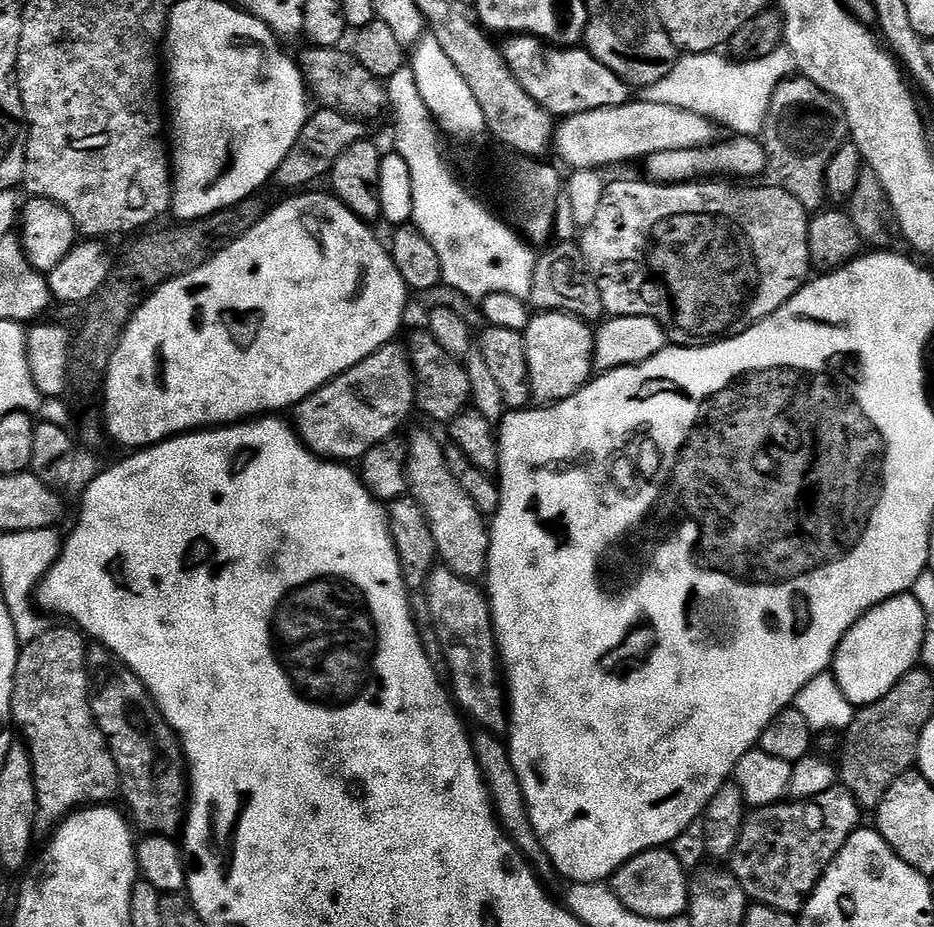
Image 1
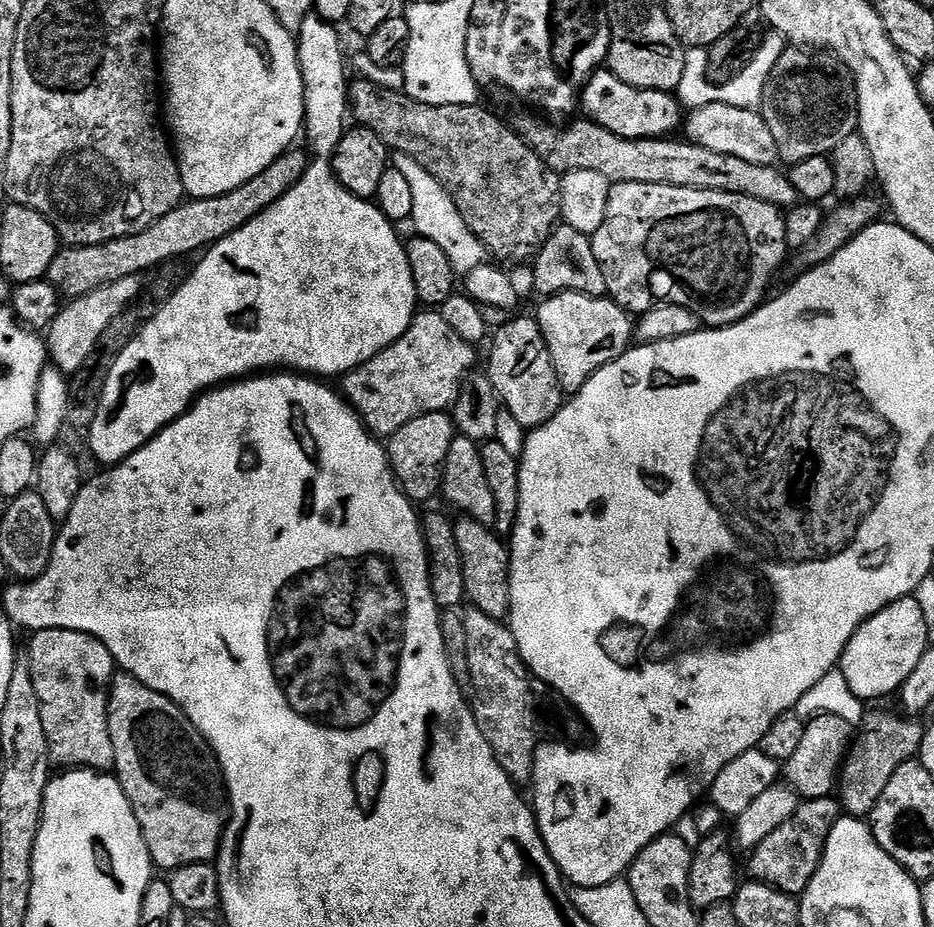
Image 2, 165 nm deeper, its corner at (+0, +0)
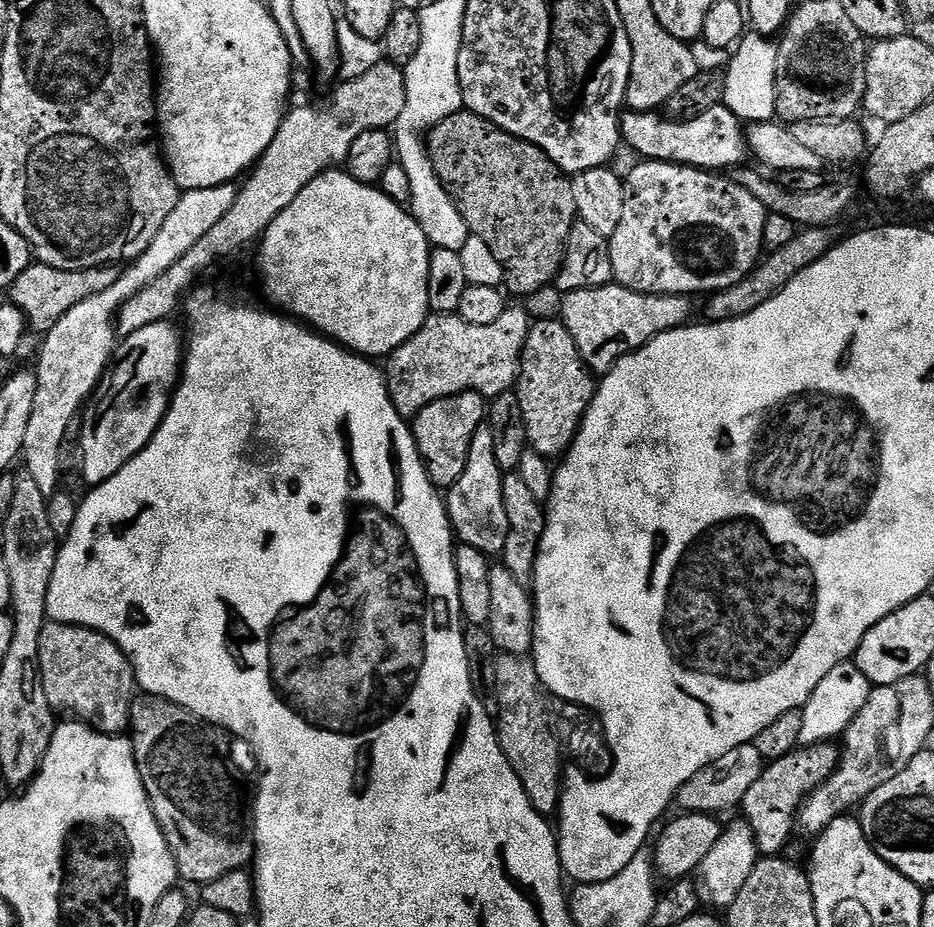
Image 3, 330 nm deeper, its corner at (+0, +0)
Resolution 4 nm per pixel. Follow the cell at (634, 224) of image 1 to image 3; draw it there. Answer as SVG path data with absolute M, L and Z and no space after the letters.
M644 160L637 168L632 168L622 180L624 188L623 200L621 202L621 217L618 218L618 226L614 234L607 237L606 247L608 250L608 261L612 267L612 274L615 283L621 284L623 288L629 288L634 292L645 292L647 296L686 296L696 298L699 292L703 294L715 294L742 282L752 269L760 263L762 259L762 247L764 241L764 227L770 215L768 209L758 202L752 194L745 188L735 184L733 179L720 178L715 171L703 168L691 168L685 164L667 164L661 160Z

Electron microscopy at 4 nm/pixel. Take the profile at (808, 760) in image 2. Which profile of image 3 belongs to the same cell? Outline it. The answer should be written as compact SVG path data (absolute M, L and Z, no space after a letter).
M828 742L807 745L773 760L765 765L757 781L746 790L740 811L754 836L759 855L772 858L781 853L779 851L785 846L792 828L794 832L793 820L799 807L813 790L833 775L839 765L839 753L832 747Z

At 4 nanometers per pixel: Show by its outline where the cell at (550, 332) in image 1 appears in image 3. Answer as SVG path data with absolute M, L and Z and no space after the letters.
M613 282L601 288L567 293L559 315L581 360L593 373L604 374L621 356L637 352L663 332L685 327L693 319L692 304L686 296L647 296L645 292L634 292Z

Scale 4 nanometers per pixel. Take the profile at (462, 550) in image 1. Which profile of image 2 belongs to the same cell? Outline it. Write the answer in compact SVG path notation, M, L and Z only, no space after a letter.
M460 518L455 521L455 525L458 550L464 563L464 594L467 603L471 607L482 610L482 614L488 614L490 618L503 621L508 615L508 599L510 598L510 586L508 585L509 545L489 525L480 524L477 520Z

